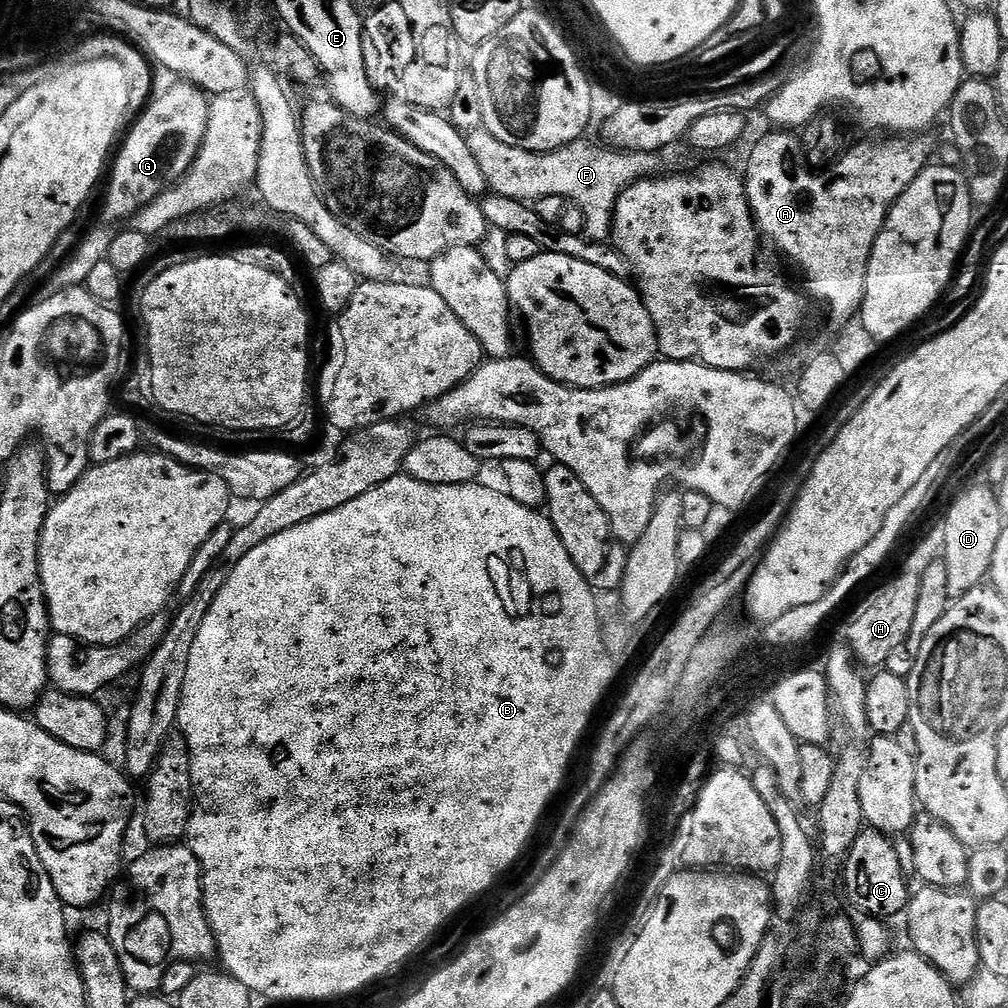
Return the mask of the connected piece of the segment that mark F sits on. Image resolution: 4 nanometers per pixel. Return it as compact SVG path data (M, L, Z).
M486 130L467 133L467 137L470 150L488 175L495 195L525 202L535 202L550 194L569 197L578 202L584 212L583 235L597 242L609 239L612 215L621 194L634 180L643 180L661 171L661 157L657 153L625 152L611 146L599 148L596 144L587 144L584 138L552 152L531 152L498 142L498 138Z

